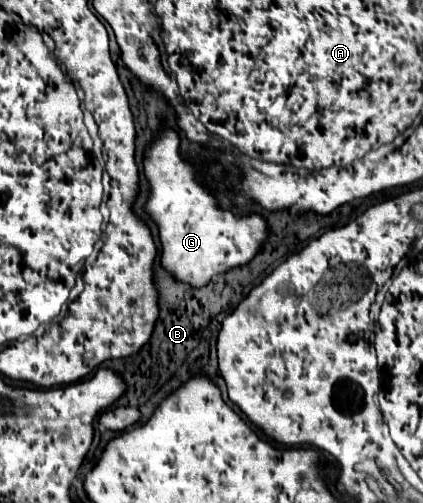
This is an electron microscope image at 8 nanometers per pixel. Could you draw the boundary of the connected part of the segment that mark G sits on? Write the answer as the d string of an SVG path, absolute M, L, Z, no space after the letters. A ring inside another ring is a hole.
M162 128L146 152L144 174L152 186L146 212L154 218L160 230L160 242L164 248L162 266L170 270L176 280L202 288L208 280L228 268L252 260L260 250L260 240L264 240L268 228L262 216L240 216L232 210L218 210L212 192L194 180L192 166L180 158L178 144L178 134L170 128Z

